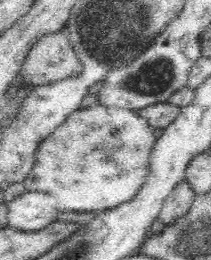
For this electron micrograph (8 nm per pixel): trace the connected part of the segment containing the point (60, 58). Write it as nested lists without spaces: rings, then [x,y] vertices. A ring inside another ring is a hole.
[[[65,30],[47,33],[29,49],[21,69],[23,86],[49,85],[78,75],[83,69]]]

